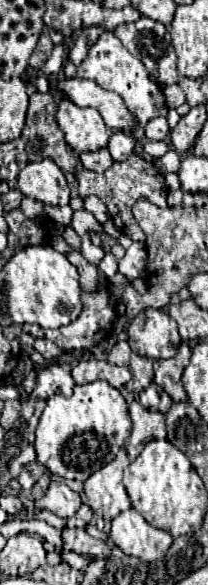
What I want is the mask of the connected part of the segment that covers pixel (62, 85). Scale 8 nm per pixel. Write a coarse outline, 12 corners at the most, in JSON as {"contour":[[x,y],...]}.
{"contour":[[64,77],[56,89],[78,107],[94,107],[114,131],[134,117],[118,93],[92,79]]}

